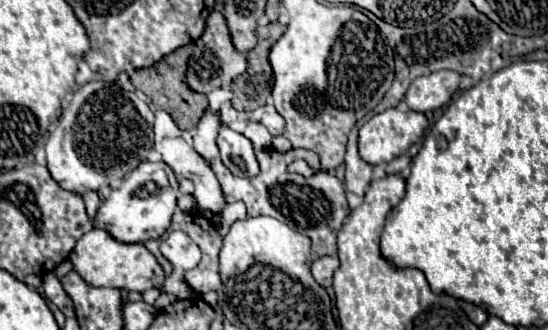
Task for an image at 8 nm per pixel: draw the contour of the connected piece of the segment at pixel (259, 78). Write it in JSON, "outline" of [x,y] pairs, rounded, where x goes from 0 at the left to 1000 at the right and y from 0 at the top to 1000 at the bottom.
{"outline":[[[511,70],[471,82],[471,136],[453,161],[453,209],[445,227],[423,245],[423,324],[431,336],[464,336],[485,312],[500,258],[489,161],[496,136],[515,112],[518,88],[522,82]]]}

